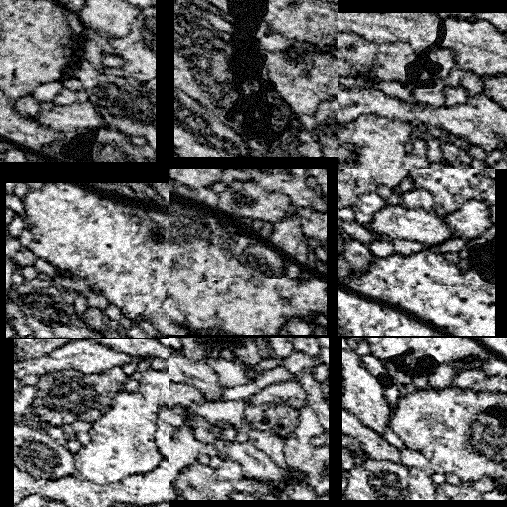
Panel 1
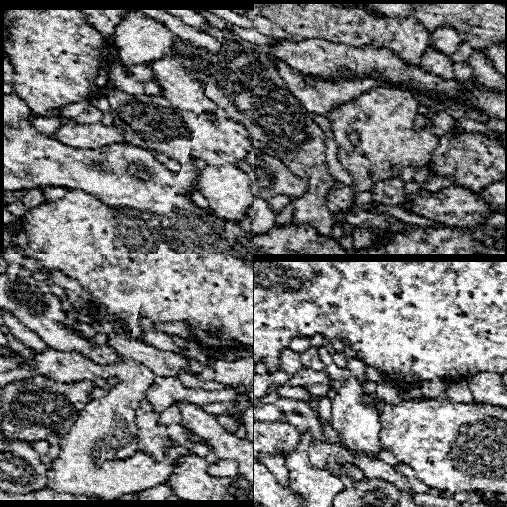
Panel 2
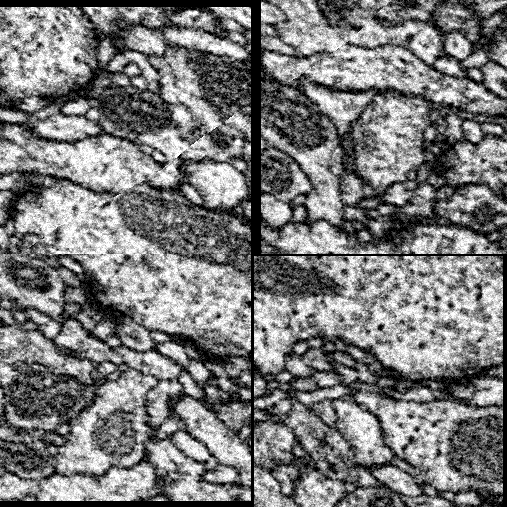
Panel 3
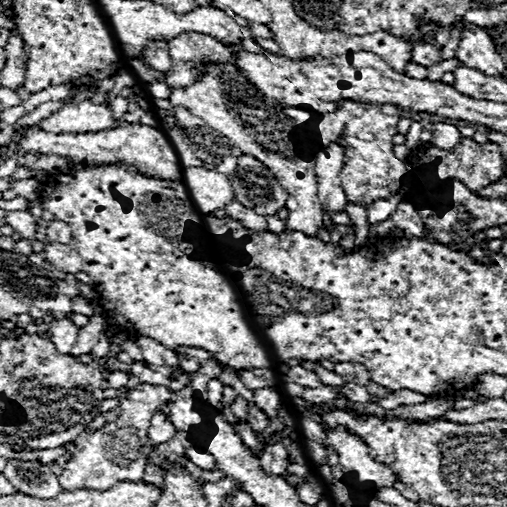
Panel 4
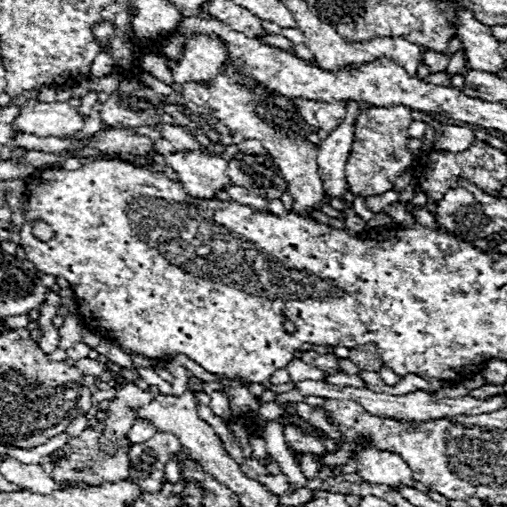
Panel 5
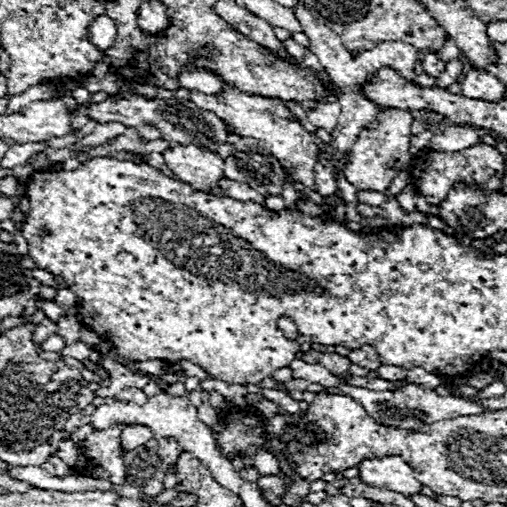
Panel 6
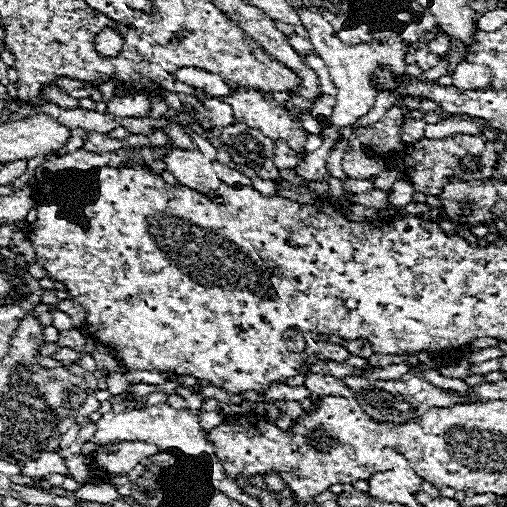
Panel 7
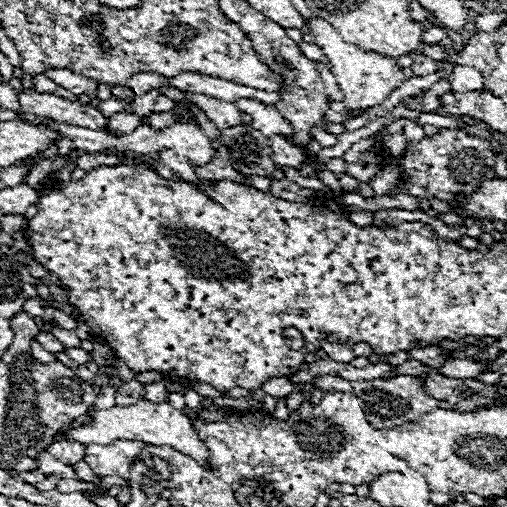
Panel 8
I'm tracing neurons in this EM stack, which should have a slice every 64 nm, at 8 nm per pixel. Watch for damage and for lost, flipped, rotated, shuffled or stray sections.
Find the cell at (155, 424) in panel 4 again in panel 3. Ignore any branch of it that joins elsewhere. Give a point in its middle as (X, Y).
(158, 399)

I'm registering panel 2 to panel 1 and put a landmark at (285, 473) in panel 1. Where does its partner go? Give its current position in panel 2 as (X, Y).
(286, 486)

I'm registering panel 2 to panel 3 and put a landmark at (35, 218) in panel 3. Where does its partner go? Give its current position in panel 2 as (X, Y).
(47, 227)

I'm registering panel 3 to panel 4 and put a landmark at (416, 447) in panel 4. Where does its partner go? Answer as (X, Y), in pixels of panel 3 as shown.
(425, 432)

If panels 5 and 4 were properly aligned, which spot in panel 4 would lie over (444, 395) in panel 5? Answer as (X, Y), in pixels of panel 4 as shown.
(438, 406)

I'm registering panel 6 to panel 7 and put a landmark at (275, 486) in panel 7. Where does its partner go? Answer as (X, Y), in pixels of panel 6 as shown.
(269, 476)

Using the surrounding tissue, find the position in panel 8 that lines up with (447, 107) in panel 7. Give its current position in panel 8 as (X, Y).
(447, 108)

